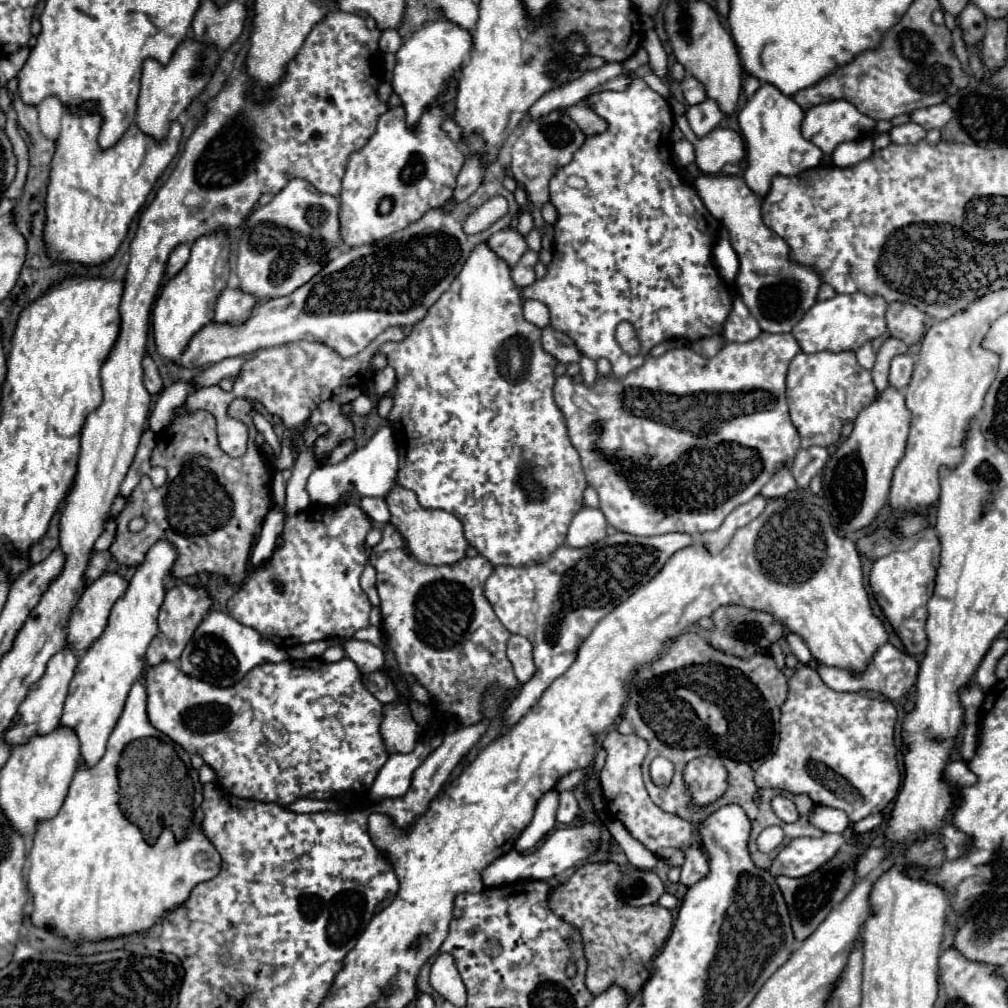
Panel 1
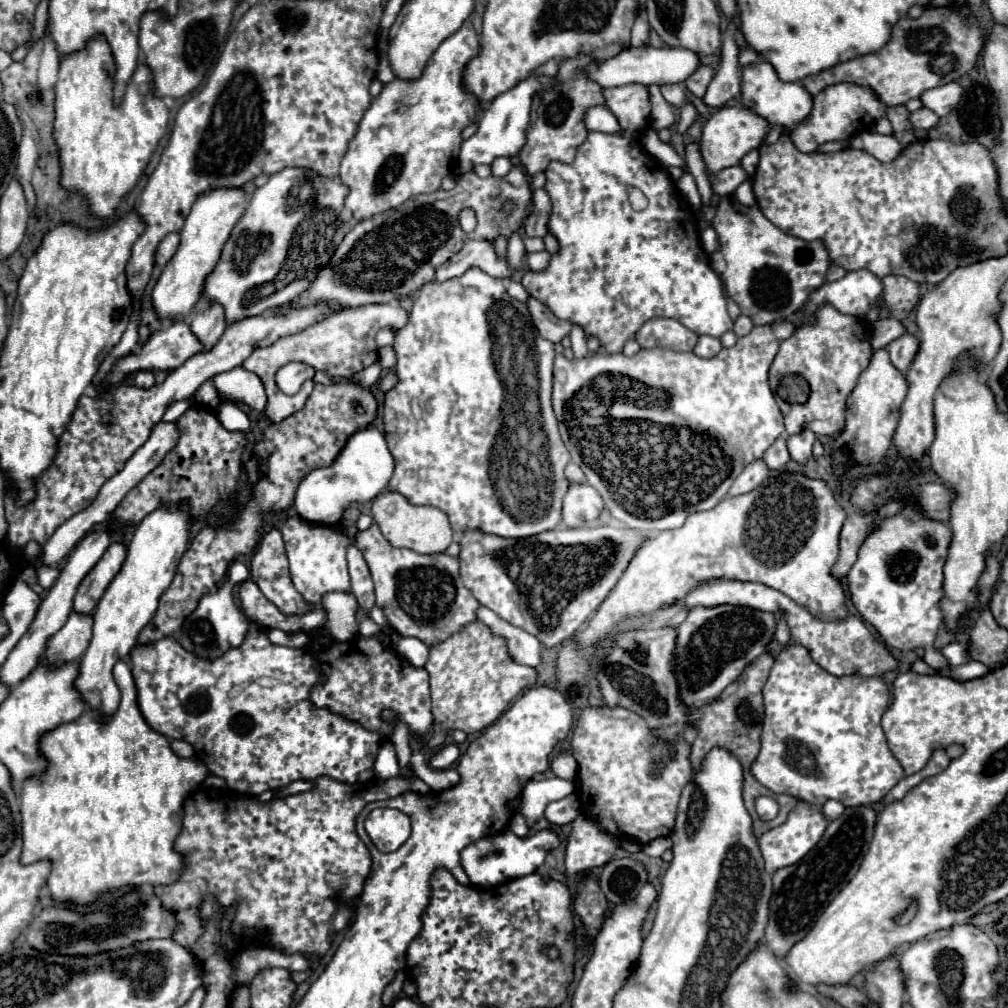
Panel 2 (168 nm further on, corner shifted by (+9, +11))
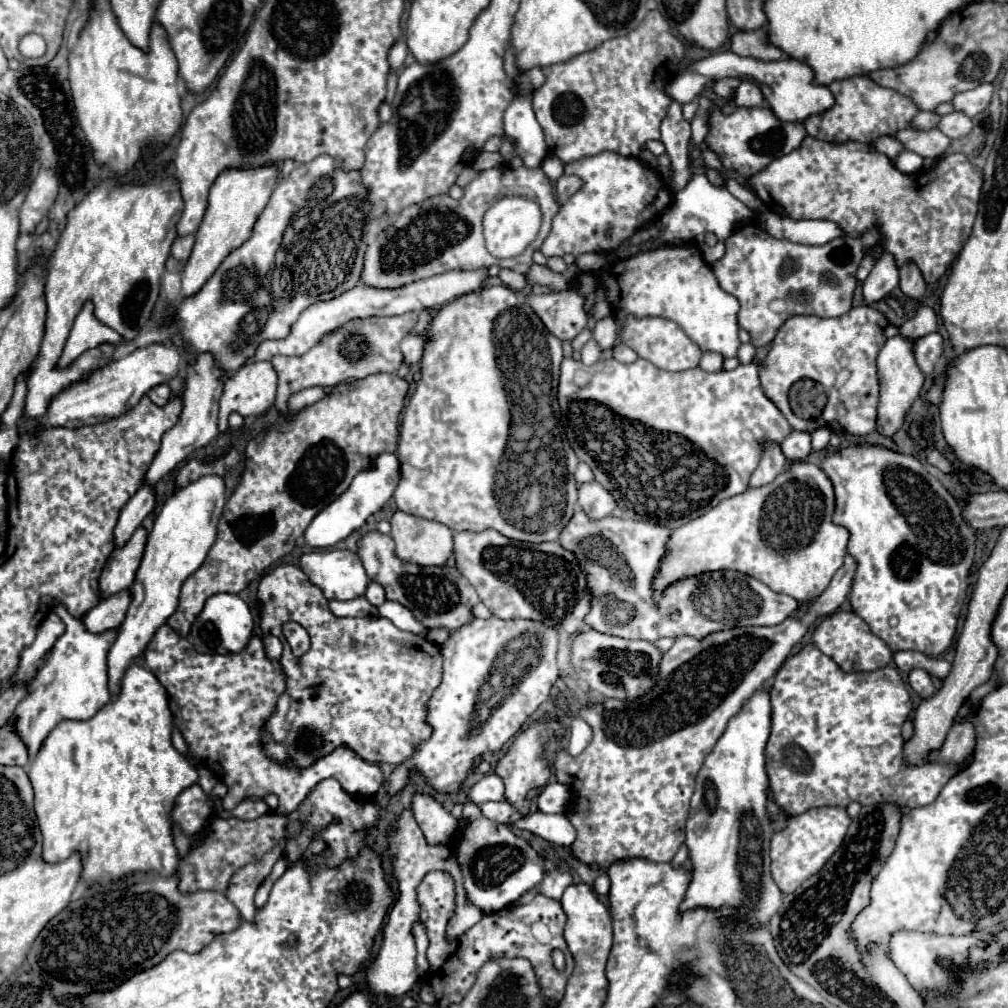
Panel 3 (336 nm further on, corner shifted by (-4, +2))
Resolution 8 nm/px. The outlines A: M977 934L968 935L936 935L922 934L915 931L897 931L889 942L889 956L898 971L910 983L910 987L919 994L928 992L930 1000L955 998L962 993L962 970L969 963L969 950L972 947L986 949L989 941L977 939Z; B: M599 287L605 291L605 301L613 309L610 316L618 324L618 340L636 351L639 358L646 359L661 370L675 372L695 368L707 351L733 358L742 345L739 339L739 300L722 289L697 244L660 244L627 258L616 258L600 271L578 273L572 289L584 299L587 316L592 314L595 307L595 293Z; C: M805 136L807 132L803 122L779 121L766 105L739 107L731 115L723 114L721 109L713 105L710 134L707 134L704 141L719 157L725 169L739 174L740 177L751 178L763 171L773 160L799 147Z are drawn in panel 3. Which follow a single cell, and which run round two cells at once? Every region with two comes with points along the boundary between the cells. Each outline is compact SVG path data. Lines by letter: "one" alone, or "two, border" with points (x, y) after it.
A: one
B: two, border (619, 331), (629, 317), (668, 318), (675, 321), (704, 351)
C: one

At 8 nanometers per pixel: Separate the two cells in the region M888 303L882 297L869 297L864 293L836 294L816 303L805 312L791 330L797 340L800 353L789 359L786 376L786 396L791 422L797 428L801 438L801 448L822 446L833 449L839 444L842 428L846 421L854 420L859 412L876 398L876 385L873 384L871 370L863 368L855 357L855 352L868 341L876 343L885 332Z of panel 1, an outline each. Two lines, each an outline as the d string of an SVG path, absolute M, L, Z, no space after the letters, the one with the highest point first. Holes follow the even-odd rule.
M864 293L836 294L824 301L816 303L805 312L791 330L791 335L797 340L802 353L831 353L856 352L868 341L876 343L885 332L886 311L888 303L882 297L869 297Z
M855 352L797 353L789 359L786 376L786 396L791 422L801 438L801 448L822 446L833 449L839 444L846 421L854 420L859 412L876 398L871 370L863 368Z

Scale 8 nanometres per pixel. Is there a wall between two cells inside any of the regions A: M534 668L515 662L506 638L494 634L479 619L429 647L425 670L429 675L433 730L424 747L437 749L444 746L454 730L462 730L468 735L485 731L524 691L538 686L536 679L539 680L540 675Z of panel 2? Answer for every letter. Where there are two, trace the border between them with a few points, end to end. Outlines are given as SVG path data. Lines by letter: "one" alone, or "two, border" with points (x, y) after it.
A: one

